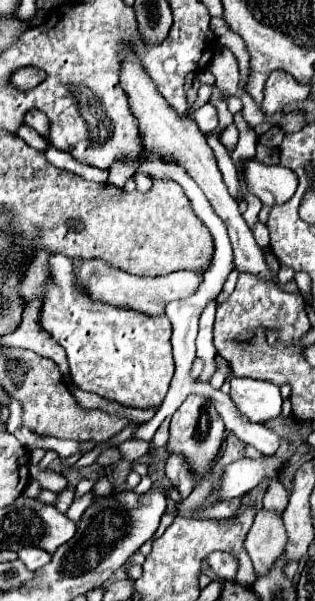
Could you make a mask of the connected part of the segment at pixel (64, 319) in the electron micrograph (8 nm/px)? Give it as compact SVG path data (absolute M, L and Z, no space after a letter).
M49 254L47 282L39 302L39 326L65 348L71 380L77 388L129 408L147 410L161 406L175 372L169 342L171 322L167 316L119 310L87 298L75 286L71 260L63 254Z

